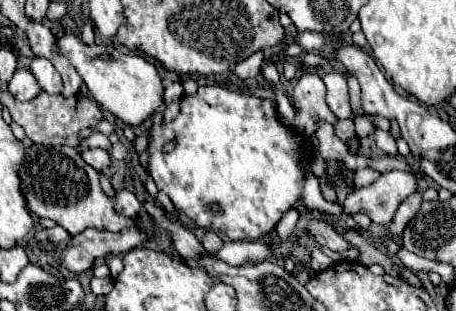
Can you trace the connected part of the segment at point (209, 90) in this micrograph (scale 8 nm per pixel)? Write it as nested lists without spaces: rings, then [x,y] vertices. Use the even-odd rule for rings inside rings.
[[[200,86],[194,96],[182,98],[180,114],[168,124],[152,124],[148,142],[148,174],[158,190],[168,194],[174,206],[198,228],[222,232],[230,240],[258,240],[266,236],[284,212],[294,208],[304,188],[304,172],[298,158],[298,146],[306,152],[300,136],[292,136],[276,118],[268,100],[244,96],[222,86]],[[174,142],[174,150],[162,152],[162,146]]]

